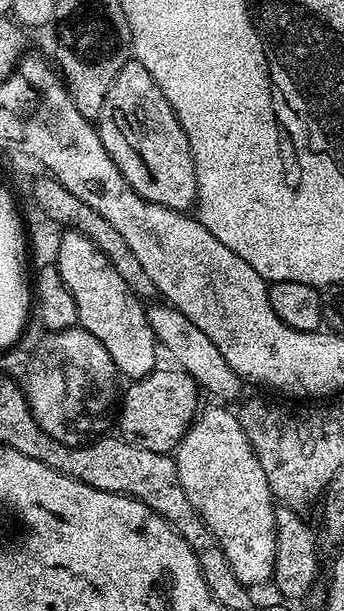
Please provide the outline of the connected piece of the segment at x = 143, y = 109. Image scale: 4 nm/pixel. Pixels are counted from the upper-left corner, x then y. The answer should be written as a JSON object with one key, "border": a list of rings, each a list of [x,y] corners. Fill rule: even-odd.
{"border":[[[131,60],[124,64],[124,68],[120,68],[120,72],[116,72],[116,80],[112,80],[108,96],[104,96],[104,108],[96,119],[96,129],[104,148],[120,168],[124,180],[128,180],[131,188],[144,201],[155,202],[183,212],[189,211],[191,209],[189,206],[195,205],[198,185],[188,136],[184,136],[184,128],[172,104],[168,104],[164,92],[160,92],[160,84],[152,80],[152,75],[148,68],[144,68],[144,64]]]}

